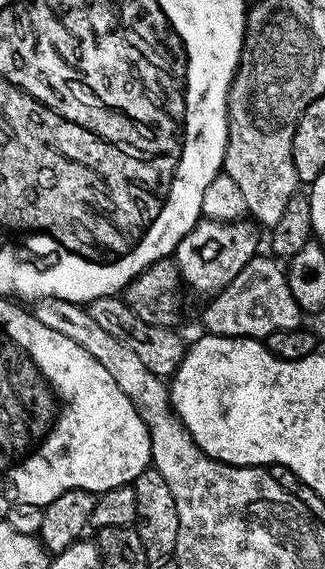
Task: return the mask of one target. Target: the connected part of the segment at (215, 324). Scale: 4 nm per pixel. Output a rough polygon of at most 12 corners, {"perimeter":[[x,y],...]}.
{"perimeter":[[285,268],[246,269],[205,302],[207,334],[264,341],[301,326]]}

